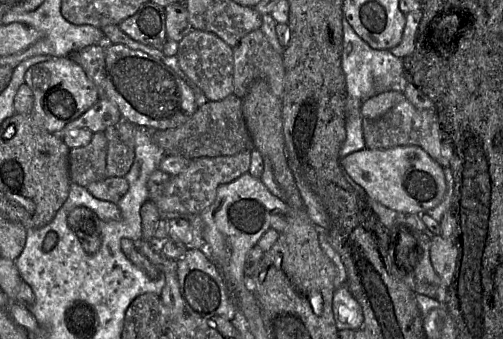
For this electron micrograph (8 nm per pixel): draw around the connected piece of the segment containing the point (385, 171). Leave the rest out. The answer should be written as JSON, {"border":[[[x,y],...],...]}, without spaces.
{"border":[[[398,146],[389,149],[365,148],[341,158],[341,167],[356,184],[364,189],[368,198],[398,212],[421,215],[437,206],[446,194],[443,167],[419,146]]]}

